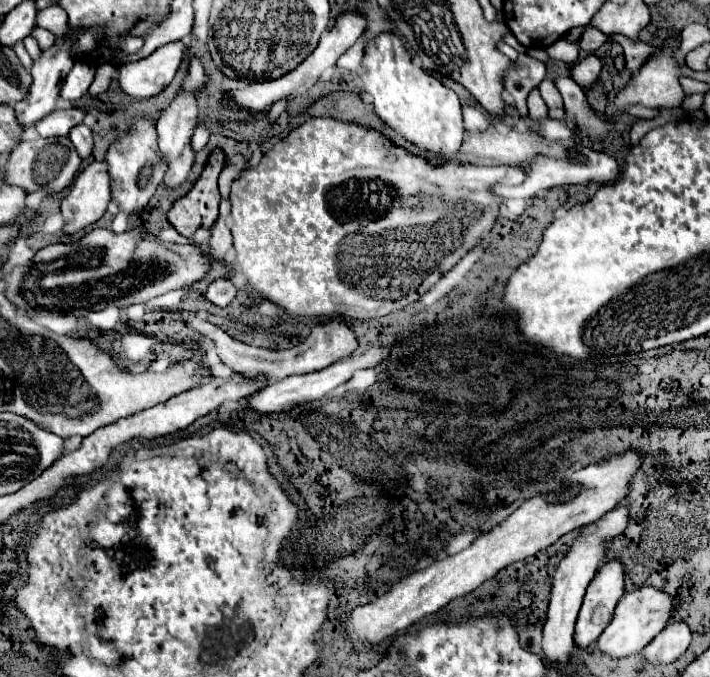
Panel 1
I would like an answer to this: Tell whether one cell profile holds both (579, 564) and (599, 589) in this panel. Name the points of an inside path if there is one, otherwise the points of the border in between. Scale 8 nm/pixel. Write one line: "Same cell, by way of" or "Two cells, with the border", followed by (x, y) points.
Two cells, with the border (574, 644), (575, 625), (587, 587), (591, 584), (597, 569), (605, 561)

